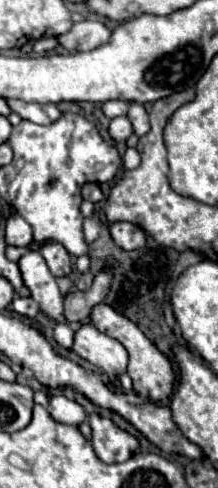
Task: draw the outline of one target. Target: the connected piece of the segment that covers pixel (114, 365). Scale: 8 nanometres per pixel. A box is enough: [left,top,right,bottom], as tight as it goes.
[74,324,128,376]

